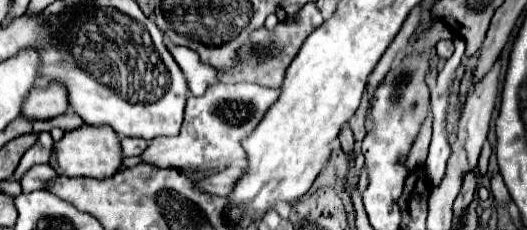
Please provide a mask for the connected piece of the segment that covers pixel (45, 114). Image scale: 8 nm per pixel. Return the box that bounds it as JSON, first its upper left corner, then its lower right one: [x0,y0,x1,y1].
[21,82,69,120]

